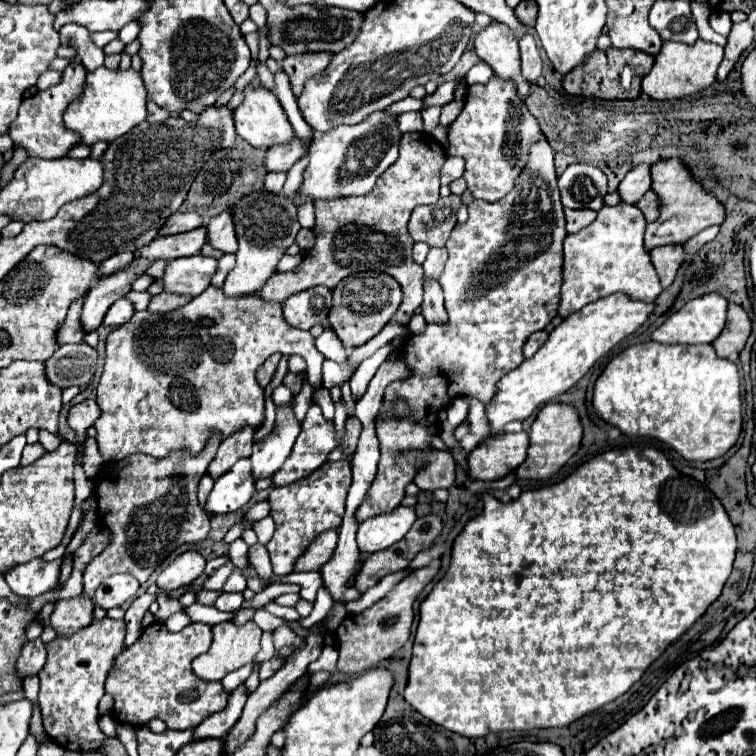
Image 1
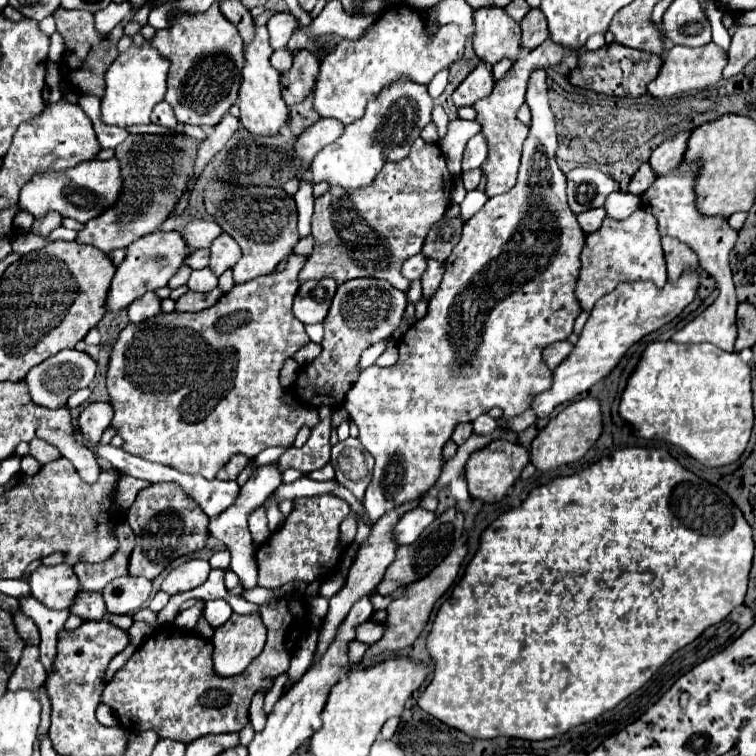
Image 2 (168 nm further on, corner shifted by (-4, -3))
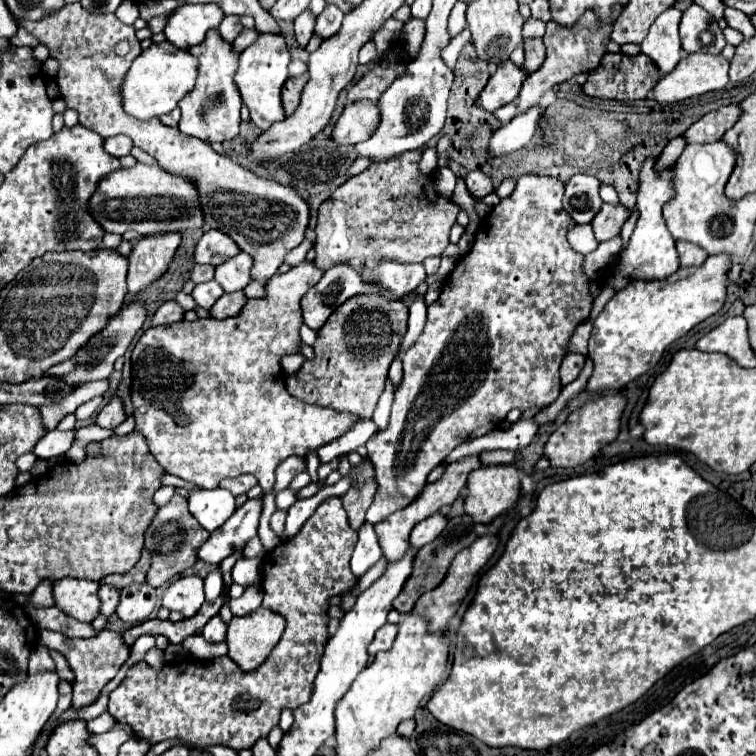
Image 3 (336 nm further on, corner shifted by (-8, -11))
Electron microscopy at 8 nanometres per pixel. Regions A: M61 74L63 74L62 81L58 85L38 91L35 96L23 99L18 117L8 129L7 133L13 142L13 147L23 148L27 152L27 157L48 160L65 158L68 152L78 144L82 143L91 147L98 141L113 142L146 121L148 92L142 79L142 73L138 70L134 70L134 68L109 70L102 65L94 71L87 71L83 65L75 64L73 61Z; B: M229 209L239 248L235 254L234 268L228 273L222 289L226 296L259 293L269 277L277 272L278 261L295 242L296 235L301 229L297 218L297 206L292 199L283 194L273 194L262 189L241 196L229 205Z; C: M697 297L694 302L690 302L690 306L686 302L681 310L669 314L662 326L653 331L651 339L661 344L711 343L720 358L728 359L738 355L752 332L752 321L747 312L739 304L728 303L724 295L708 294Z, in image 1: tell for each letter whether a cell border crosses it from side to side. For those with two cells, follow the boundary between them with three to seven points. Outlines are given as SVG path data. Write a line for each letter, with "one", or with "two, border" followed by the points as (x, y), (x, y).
A: two, border (87, 71), (82, 92), (62, 114), (63, 123), (79, 135), (81, 142)
B: one
C: two, border (729, 303), (726, 308), (726, 319), (723, 328), (711, 343)

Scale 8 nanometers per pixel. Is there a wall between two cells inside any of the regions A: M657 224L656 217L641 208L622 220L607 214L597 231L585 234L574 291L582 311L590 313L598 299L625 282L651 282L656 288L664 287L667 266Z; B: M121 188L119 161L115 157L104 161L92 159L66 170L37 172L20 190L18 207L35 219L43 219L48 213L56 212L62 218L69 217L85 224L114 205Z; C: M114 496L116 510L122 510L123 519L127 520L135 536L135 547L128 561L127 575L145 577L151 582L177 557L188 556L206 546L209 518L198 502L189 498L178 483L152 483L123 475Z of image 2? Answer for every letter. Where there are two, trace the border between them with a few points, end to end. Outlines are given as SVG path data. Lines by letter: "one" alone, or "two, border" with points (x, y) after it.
A: one
B: one
C: two, border (153, 484), (144, 486), (135, 495), (135, 499), (123, 513)

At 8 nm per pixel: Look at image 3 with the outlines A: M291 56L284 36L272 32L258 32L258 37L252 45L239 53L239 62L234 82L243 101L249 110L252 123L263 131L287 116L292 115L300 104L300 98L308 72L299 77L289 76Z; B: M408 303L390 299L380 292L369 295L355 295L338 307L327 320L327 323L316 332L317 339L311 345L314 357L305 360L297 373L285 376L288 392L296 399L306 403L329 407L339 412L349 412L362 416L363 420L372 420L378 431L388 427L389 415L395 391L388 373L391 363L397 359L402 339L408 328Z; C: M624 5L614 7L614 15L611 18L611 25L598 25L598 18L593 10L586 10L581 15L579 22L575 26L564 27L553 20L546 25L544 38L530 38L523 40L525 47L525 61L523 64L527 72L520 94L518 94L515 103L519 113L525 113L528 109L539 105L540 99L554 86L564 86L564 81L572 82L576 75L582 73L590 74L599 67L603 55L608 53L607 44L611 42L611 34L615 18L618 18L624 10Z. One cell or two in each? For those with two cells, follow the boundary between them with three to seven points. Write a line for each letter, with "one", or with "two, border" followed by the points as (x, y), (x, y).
A: two, border (289, 76), (280, 89), (281, 107), (287, 115)
B: two, border (388, 377), (385, 380), (384, 388), (377, 400), (375, 409), (371, 414), (371, 419)
C: two, border (543, 38), (542, 41), (546, 49), (545, 58), (536, 70), (527, 73)

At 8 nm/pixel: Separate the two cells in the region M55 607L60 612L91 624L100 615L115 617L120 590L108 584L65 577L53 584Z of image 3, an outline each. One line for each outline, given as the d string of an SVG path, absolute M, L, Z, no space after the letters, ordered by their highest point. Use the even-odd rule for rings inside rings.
M65 577L53 584L55 607L60 612L91 624L100 615L99 582Z
M99 582L99 597L101 600L100 613L104 616L115 617L115 611L120 604L120 590Z

